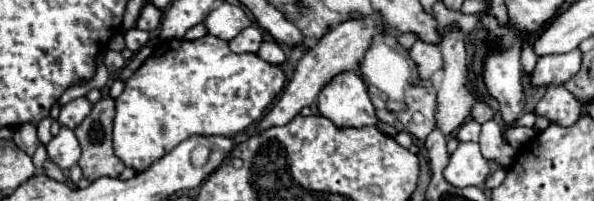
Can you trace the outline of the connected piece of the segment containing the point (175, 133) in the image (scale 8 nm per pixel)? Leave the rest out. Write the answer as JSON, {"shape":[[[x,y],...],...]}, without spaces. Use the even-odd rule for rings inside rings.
{"shape":[[[205,35],[197,41],[169,39],[161,41],[145,63],[125,81],[123,93],[115,99],[115,129],[113,129],[113,149],[115,155],[133,171],[141,173],[157,159],[165,157],[181,141],[193,135],[223,135],[235,137],[245,131],[251,123],[259,121],[263,111],[273,103],[273,99],[285,87],[285,71],[279,65],[263,61],[255,53],[233,53],[225,41],[213,35]]]}

